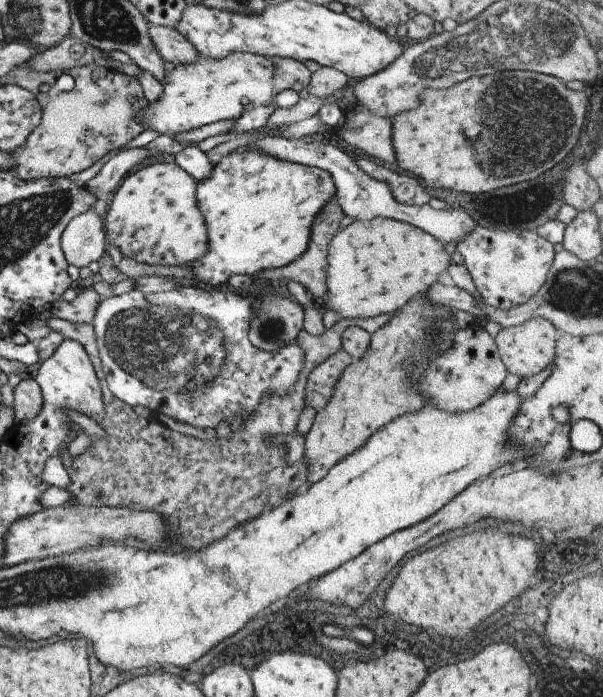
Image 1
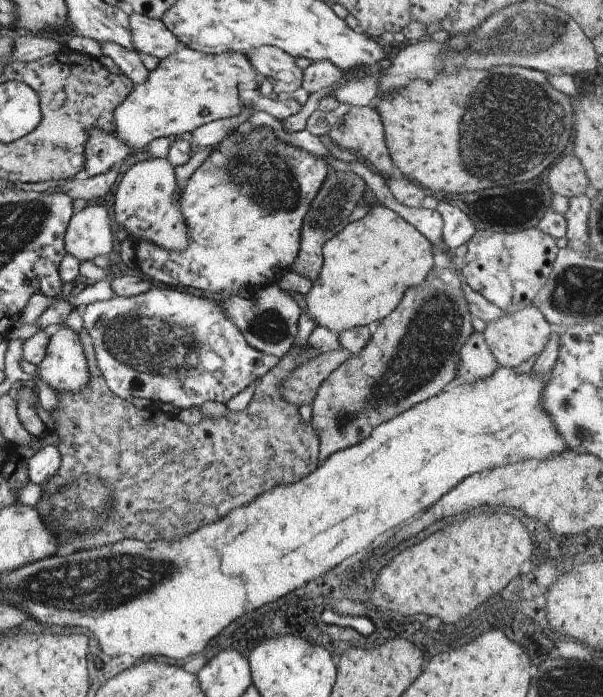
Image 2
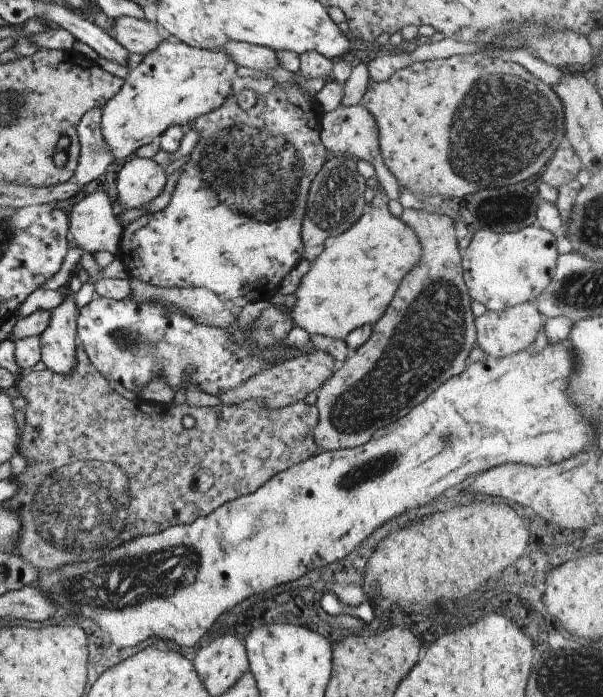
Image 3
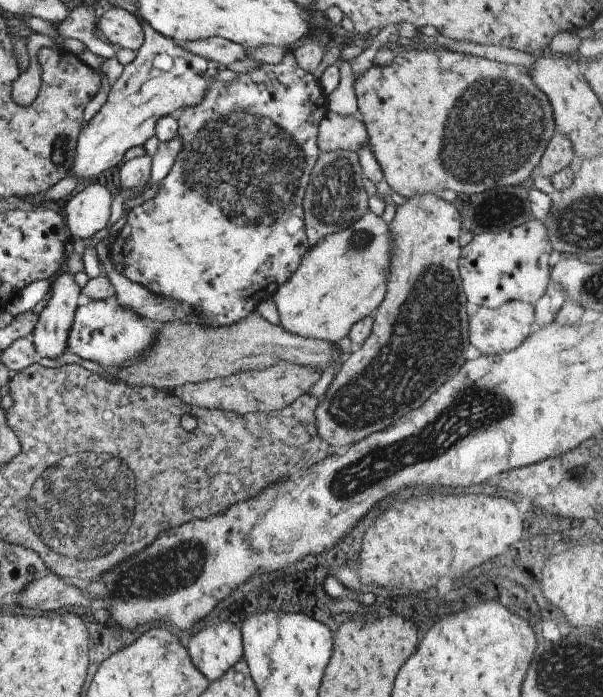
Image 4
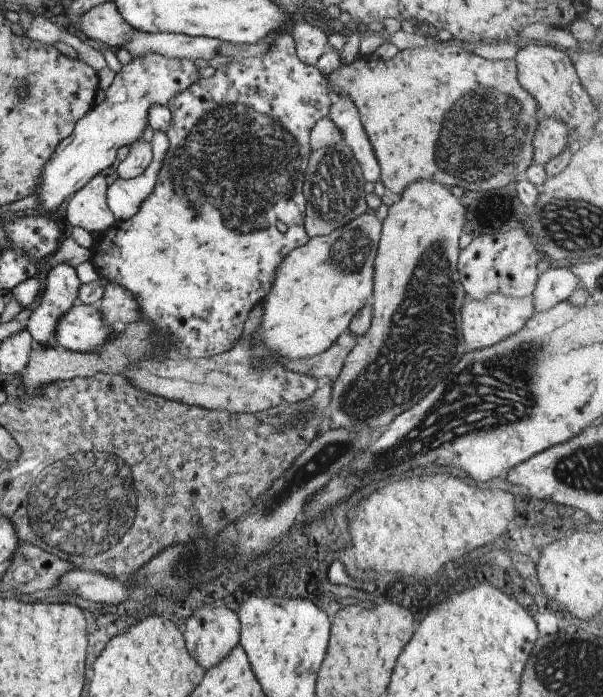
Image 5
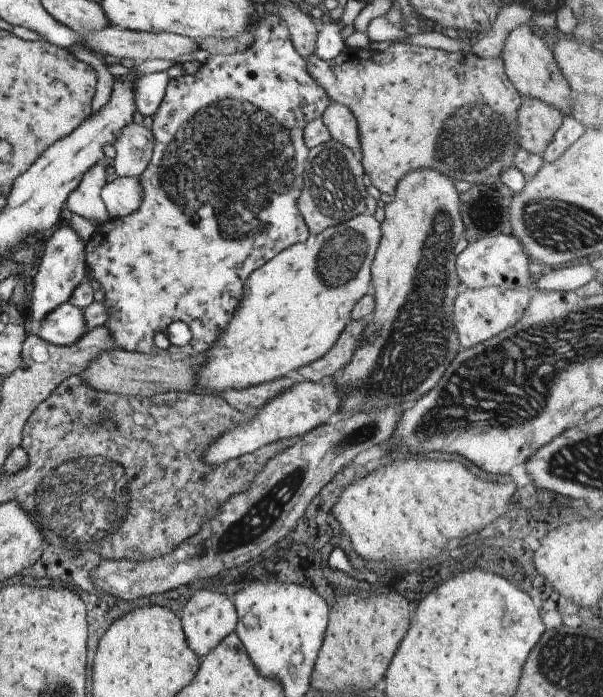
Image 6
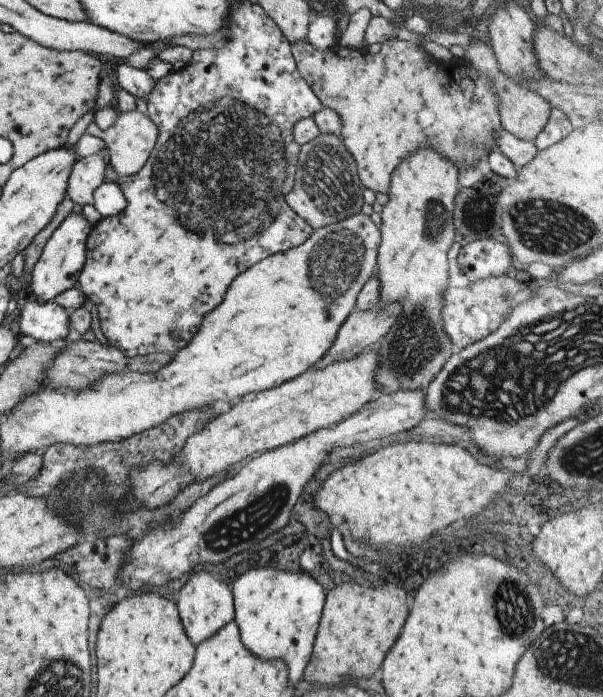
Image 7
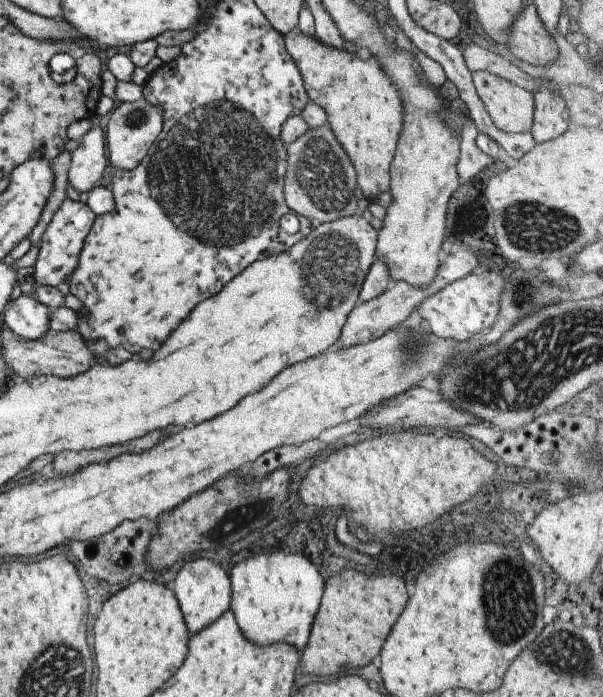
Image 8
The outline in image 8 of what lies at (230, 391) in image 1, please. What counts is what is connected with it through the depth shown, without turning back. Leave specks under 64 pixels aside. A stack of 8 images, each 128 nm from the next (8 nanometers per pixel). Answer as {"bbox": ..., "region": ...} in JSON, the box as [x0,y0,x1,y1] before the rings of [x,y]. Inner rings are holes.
{"bbox":[4,295,52,340],"region":[[[21,295],[10,300],[4,308],[5,327],[27,340],[37,340],[47,334],[52,311],[38,300]]]}

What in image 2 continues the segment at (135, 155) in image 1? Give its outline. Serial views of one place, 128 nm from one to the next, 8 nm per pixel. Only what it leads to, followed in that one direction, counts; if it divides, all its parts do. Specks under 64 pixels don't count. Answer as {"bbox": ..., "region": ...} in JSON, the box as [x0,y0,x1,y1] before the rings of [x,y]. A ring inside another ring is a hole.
{"bbox":[53,164,120,202],"region":[[[115,164],[105,173],[94,175],[84,180],[74,179],[72,182],[64,184],[64,186],[53,189],[64,191],[68,196],[71,196],[73,200],[76,198],[84,198],[84,200],[88,200],[88,202],[96,202],[96,200],[104,198],[104,196],[112,190],[112,186],[116,184],[118,174],[120,174],[119,166],[120,164]]]}

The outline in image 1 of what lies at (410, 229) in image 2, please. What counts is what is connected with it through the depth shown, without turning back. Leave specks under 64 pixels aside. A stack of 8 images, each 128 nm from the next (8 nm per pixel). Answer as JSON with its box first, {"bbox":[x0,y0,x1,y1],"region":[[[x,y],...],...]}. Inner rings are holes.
{"bbox":[323,217,451,318],"region":[[[376,217],[369,221],[355,220],[332,238],[329,244],[327,268],[328,294],[323,304],[325,310],[332,309],[340,318],[373,317],[395,313],[410,300],[424,293],[450,268],[451,254],[443,242],[410,223]]]}

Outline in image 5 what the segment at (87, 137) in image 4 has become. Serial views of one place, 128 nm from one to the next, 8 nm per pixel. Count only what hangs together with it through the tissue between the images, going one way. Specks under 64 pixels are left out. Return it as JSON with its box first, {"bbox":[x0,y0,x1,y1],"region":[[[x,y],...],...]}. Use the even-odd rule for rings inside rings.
{"bbox":[34,53,199,214],"region":[[[148,53],[143,57],[134,57],[131,62],[122,65],[117,72],[114,81],[105,92],[104,102],[95,104],[77,123],[75,129],[69,137],[66,137],[57,146],[57,150],[50,157],[50,160],[44,165],[43,176],[37,181],[39,186],[34,193],[38,193],[41,198],[41,206],[38,213],[49,214],[48,210],[54,210],[65,198],[70,198],[75,192],[78,192],[89,180],[109,166],[114,164],[116,152],[122,146],[130,146],[132,143],[142,139],[146,126],[149,125],[149,111],[153,107],[167,107],[171,99],[177,94],[184,92],[189,86],[192,86],[198,79],[199,67],[192,59],[168,58],[158,53]]]}

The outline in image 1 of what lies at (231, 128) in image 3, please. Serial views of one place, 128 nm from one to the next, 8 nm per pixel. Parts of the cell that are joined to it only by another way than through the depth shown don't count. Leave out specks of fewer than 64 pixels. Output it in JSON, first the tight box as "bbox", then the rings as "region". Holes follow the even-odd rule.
{"bbox":[187,149,336,286],"region":[[[238,149],[212,169],[206,180],[197,183],[196,198],[207,226],[209,251],[202,259],[187,265],[198,269],[200,278],[190,279],[198,286],[202,281],[210,286],[225,286],[234,274],[256,274],[268,268],[280,268],[302,256],[311,242],[315,218],[336,197],[335,181],[329,172],[318,167],[281,161],[260,151]]]}

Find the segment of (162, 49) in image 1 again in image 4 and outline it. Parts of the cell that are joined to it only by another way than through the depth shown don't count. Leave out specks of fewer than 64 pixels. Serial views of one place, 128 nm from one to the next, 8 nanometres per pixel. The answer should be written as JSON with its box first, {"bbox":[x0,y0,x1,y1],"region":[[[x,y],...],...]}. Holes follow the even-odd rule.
{"bbox":[97,6,145,52],"region":[[[102,6],[97,17],[97,32],[103,40],[120,48],[136,52],[145,42],[140,20],[118,7]]]}

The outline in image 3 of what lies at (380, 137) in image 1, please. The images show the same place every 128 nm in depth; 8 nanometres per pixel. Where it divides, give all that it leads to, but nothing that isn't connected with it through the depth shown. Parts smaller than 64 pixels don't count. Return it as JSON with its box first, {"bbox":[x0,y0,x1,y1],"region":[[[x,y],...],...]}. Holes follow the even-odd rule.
{"bbox":[320,104,401,200],"region":[[[344,104],[338,106],[336,110],[324,114],[321,120],[320,140],[326,149],[336,154],[352,154],[354,158],[366,160],[374,165],[375,177],[381,184],[381,188],[386,190],[390,199],[398,200],[401,189],[399,180],[392,174],[381,155],[379,147],[379,130],[375,118],[364,104],[346,107]]]}

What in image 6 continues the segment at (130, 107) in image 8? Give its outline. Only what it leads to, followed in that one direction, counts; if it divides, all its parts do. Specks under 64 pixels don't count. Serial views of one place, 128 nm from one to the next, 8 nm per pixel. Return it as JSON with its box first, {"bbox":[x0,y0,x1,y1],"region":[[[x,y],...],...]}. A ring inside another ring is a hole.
{"bbox":[111,122,155,177],"region":[[[134,122],[123,128],[113,144],[116,157],[111,160],[119,177],[139,177],[149,165],[155,138],[144,125]]]}

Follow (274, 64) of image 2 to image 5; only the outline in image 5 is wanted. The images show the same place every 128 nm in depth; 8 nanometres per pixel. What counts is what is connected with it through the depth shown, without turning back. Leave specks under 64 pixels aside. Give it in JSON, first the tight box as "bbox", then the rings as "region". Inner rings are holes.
{"bbox":[123,31,220,60],"region":[[[136,31],[131,40],[123,45],[134,57],[158,53],[168,58],[210,60],[219,53],[220,39],[212,37],[191,37],[182,33],[147,33]]]}

